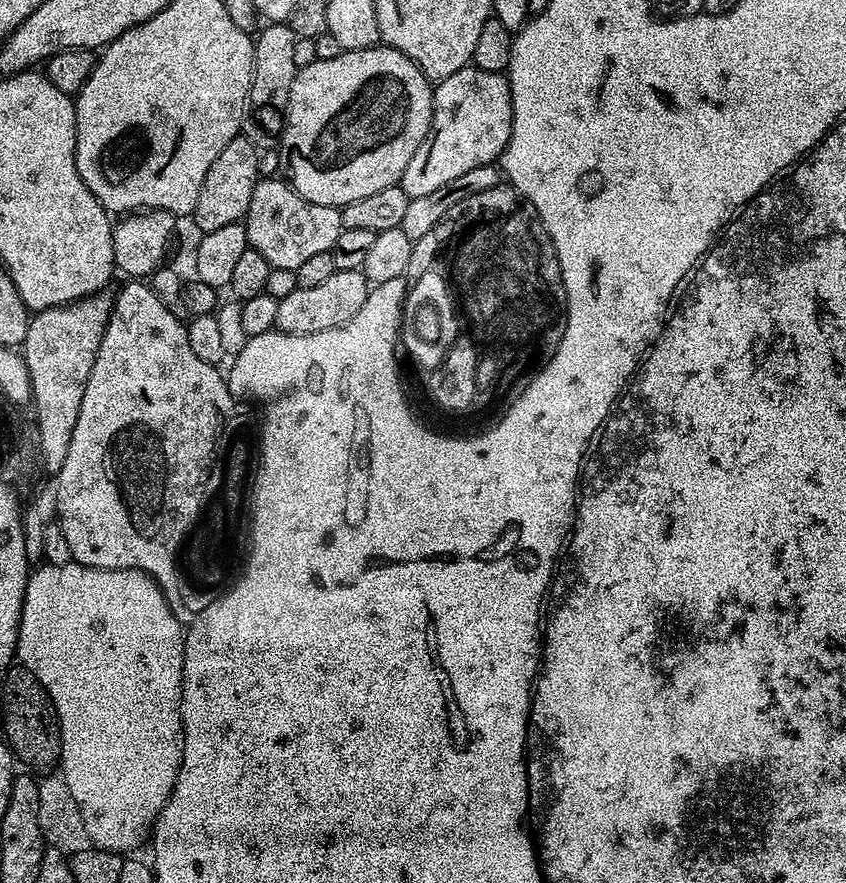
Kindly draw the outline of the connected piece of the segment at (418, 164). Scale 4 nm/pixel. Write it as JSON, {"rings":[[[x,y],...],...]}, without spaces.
{"rings":[[[475,66],[458,70],[435,85],[430,107],[432,127],[429,128],[422,146],[414,150],[414,158],[410,158],[410,166],[406,166],[398,185],[410,198],[431,194],[441,186],[446,186],[446,182],[454,182],[454,178],[470,174],[470,170],[478,166],[499,161],[503,157],[504,147],[512,136],[512,91],[504,72],[491,72]]]}

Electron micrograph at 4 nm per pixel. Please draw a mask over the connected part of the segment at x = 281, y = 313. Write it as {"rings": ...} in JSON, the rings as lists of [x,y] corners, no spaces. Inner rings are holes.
{"rings":[[[346,270],[335,272],[321,282],[319,286],[297,288],[294,294],[286,294],[286,298],[276,301],[276,328],[289,332],[292,336],[314,334],[322,330],[330,330],[345,324],[358,310],[362,310],[362,302],[366,302],[370,285],[363,271]]]}

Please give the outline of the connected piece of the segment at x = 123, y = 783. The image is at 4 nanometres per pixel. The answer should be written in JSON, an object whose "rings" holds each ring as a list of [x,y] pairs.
{"rings":[[[45,563],[31,573],[24,591],[24,609],[20,615],[20,630],[16,638],[15,659],[46,690],[52,700],[54,710],[60,719],[60,763],[62,775],[74,802],[80,807],[82,822],[88,831],[88,839],[97,848],[105,848],[107,852],[128,854],[131,848],[149,839],[160,811],[166,806],[170,794],[176,785],[180,773],[180,764],[184,761],[184,745],[182,743],[182,721],[180,719],[180,691],[184,688],[184,637],[185,625],[172,612],[172,606],[164,596],[160,585],[136,568],[91,568],[85,564],[71,563],[54,566]]]}

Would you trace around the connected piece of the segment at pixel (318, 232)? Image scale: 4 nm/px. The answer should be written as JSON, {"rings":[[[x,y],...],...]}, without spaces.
{"rings":[[[267,178],[257,180],[246,217],[248,243],[251,248],[258,250],[262,258],[266,258],[266,262],[272,267],[296,269],[302,266],[302,262],[307,262],[313,254],[331,252],[334,242],[338,242],[338,234],[342,231],[340,209],[318,206],[299,196],[291,183],[281,180],[267,180]]]}

